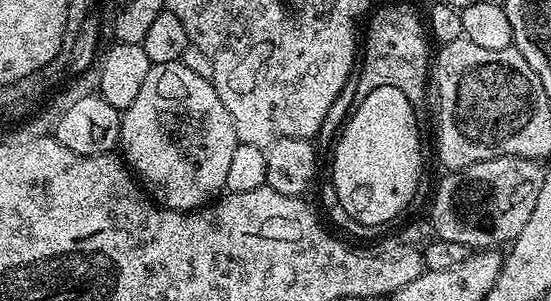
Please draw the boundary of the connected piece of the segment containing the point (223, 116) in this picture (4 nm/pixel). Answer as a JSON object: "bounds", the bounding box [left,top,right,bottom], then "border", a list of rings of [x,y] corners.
{"bounds":[118,60,237,212],"border":[[[178,60],[153,64],[138,90],[138,98],[123,109],[120,117],[118,148],[129,169],[143,181],[157,204],[179,212],[203,208],[224,188],[226,174],[230,174],[230,157],[237,143],[234,122],[226,106],[222,106],[222,98],[218,98],[211,80],[198,78],[194,70]]]}

